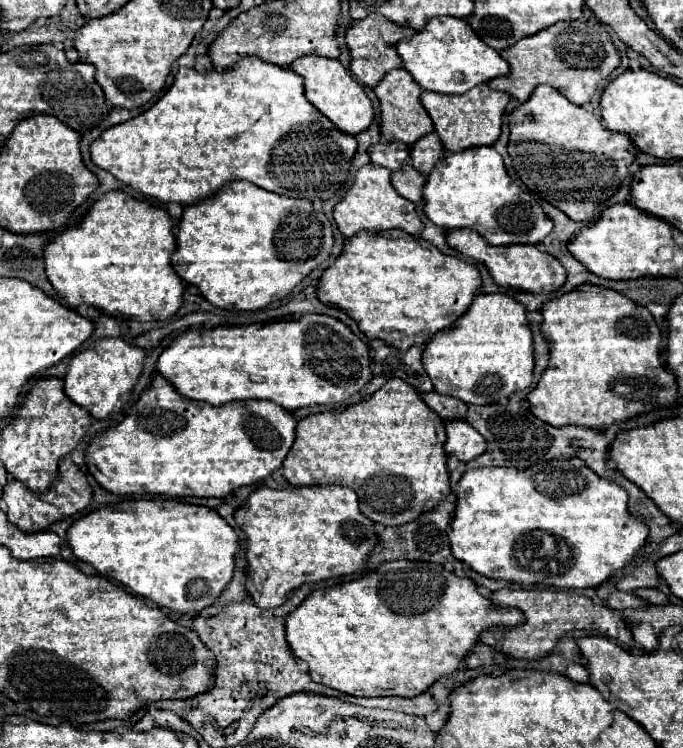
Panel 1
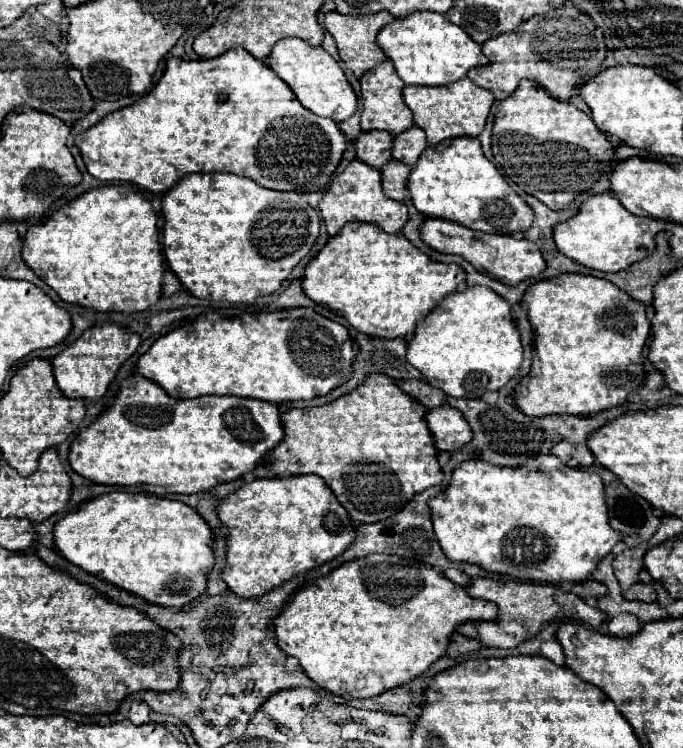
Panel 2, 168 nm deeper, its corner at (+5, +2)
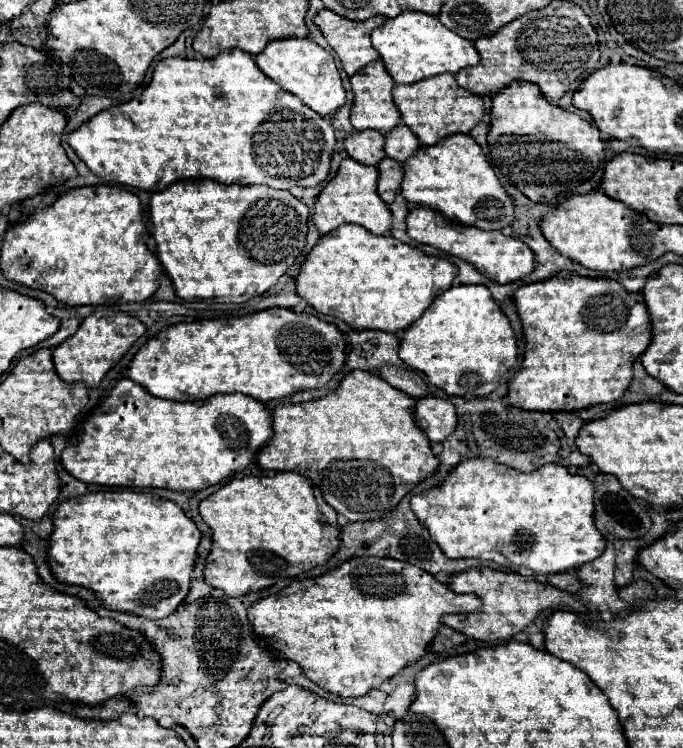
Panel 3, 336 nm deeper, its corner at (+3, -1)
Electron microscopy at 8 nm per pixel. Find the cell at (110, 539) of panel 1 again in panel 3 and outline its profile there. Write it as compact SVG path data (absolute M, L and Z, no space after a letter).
M131 490L89 492L55 510L47 562L59 582L93 590L107 610L159 620L187 596L199 542L199 528L171 500Z

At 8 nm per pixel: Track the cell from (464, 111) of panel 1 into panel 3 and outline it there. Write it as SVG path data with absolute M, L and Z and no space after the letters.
M433 76L433 80L421 80L421 84L405 84L393 88L393 102L399 108L401 120L419 138L421 144L435 144L449 134L469 134L485 114L483 98L457 86L455 76Z

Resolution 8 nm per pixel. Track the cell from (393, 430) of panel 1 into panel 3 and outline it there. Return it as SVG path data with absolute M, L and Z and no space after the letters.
M353 370L339 382L335 390L319 400L303 404L283 404L275 408L271 414L273 436L259 450L257 462L261 468L267 470L289 470L309 478L323 492L325 502L337 514L343 514L349 522L377 520L389 514L419 480L433 474L439 466L439 460L431 452L431 444L425 432L415 426L413 404L413 398L389 386L379 374Z

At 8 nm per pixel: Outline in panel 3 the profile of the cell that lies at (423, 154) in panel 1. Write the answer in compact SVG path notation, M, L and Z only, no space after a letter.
M399 124L395 128L391 128L391 132L385 134L385 154L397 162L405 162L409 156L413 156L413 152L419 148L419 140L417 136L405 126Z

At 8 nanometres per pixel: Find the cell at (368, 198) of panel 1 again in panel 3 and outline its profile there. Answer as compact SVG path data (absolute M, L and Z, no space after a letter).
M343 158L335 178L319 192L315 202L313 222L319 234L327 234L347 222L359 224L371 234L387 234L391 230L391 212L377 194L377 176L379 174L375 166L359 164L353 158Z

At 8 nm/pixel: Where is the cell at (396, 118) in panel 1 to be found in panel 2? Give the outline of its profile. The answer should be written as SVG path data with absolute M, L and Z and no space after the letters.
M383 61L381 65L369 69L359 81L361 81L361 93L363 93L363 113L361 113L361 129L363 131L383 129L391 135L399 135L415 125L413 113L403 101L405 83L401 77L397 77L391 61Z

